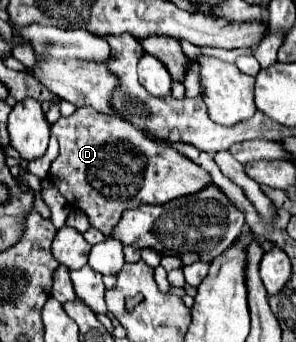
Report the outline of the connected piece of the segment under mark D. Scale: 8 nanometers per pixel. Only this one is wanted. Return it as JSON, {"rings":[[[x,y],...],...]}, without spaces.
{"rings":[[[82,107],[70,117],[60,117],[50,129],[60,143],[60,155],[50,165],[50,181],[64,195],[68,205],[84,211],[90,217],[90,225],[104,235],[112,233],[126,209],[164,205],[212,185],[210,175],[194,161],[150,139],[138,127],[116,115],[104,115],[92,107]]]}

